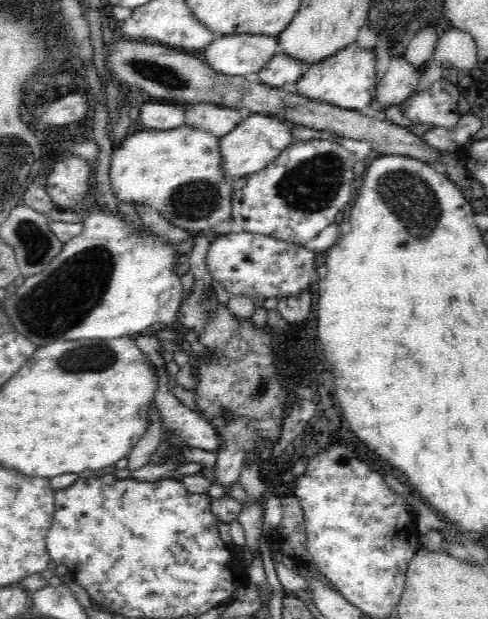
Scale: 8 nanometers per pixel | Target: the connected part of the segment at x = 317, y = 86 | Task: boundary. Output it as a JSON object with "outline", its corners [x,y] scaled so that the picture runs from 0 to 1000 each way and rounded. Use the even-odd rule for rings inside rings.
{"outline":[[[719,68],[691,87],[676,94],[660,95],[643,105],[625,108],[621,121],[598,142],[615,157],[631,163],[666,165],[699,176],[730,178],[756,173],[764,158],[764,147],[773,136],[773,118],[768,116],[768,82],[766,78],[742,79],[732,68]]]}

